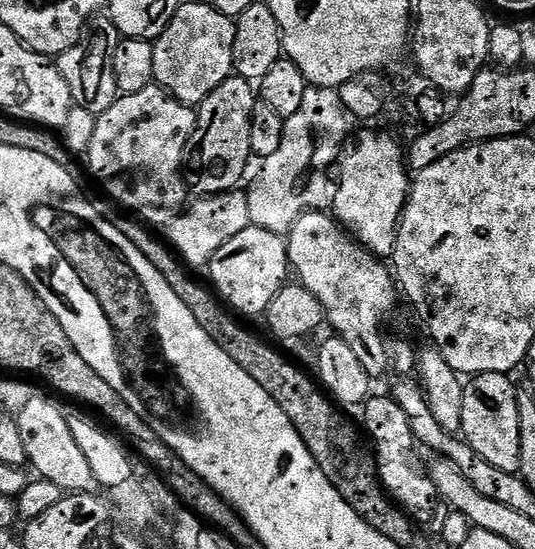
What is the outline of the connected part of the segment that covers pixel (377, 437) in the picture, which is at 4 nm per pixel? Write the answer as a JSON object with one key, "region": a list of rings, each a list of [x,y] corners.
{"region":[[[371,396],[365,402],[366,409],[366,429],[367,436],[371,439],[375,450],[375,457],[378,458],[378,472],[382,480],[383,488],[393,497],[393,500],[417,523],[428,525],[433,519],[433,513],[439,504],[440,498],[435,485],[429,480],[425,470],[420,471],[417,463],[414,461],[413,451],[416,450],[414,432],[411,430],[411,424],[408,423],[408,415],[400,411],[400,403],[394,401],[393,396],[386,397]]]}

